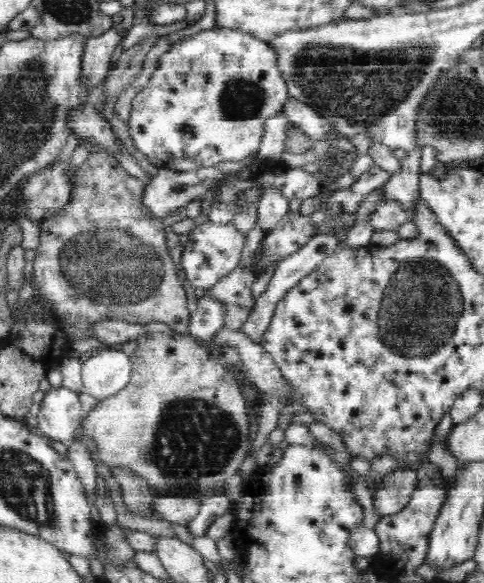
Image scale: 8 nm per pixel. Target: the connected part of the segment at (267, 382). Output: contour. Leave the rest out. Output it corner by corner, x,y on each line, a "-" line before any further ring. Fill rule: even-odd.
222,327
212,343
220,347
236,348
241,361
249,371
250,378
261,392
278,396
290,392
290,382
282,377
282,372
270,353
264,350
259,342
250,340
242,331

